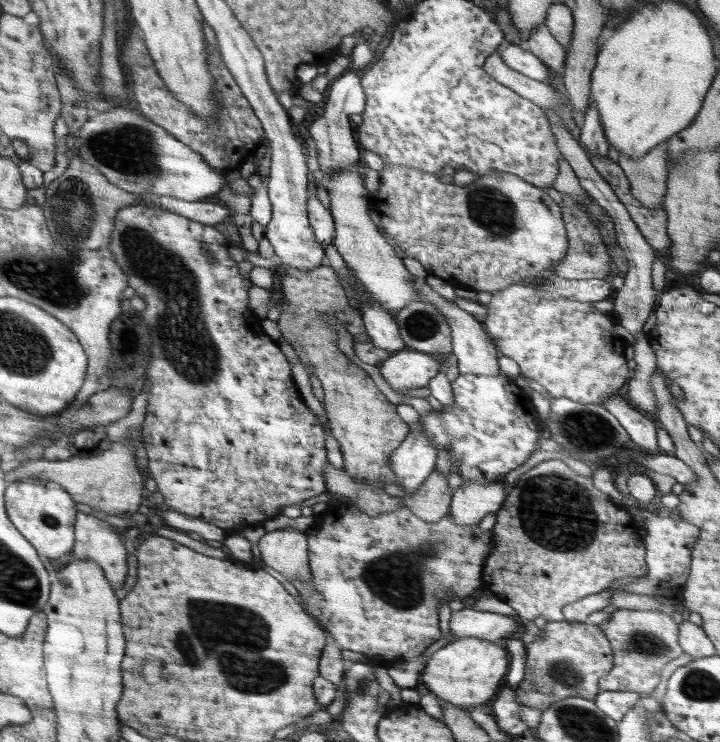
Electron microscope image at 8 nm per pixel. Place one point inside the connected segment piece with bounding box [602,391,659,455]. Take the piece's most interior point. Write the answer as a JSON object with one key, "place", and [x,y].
{"place":[641,430]}

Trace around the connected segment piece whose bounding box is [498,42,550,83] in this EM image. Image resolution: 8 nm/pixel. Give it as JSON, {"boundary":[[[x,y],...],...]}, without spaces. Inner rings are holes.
{"boundary":[[[505,42],[498,51],[502,61],[511,69],[540,82],[546,83],[550,80],[550,67],[540,61],[540,58],[532,54],[524,45],[518,46]]]}

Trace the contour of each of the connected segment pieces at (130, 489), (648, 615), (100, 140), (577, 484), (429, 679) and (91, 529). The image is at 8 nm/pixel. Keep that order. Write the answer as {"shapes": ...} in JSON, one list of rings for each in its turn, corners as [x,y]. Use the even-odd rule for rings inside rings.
{"shapes":[[[[113,442],[112,449],[96,456],[70,457],[68,460],[24,460],[11,471],[6,472],[7,482],[24,479],[40,479],[54,481],[70,493],[74,502],[88,504],[106,514],[124,516],[143,510],[145,483],[138,471],[136,455],[128,442]]],[[[617,609],[598,627],[604,631],[613,653],[613,668],[600,678],[599,691],[633,691],[651,695],[661,681],[662,669],[683,655],[678,644],[679,625],[663,611]]],[[[114,108],[110,112],[92,113],[76,134],[66,136],[66,145],[66,157],[69,162],[70,157],[78,155],[104,175],[113,186],[130,193],[150,193],[193,202],[218,193],[228,184],[224,172],[210,167],[200,153],[196,153],[172,133],[155,122],[150,122],[148,117],[138,114],[132,108]]],[[[543,461],[527,472],[524,472],[508,493],[508,497],[506,497],[500,510],[497,510],[496,525],[491,530],[494,531],[496,546],[492,548],[492,552],[488,554],[488,558],[484,562],[484,568],[482,569],[482,576],[480,578],[482,579],[483,589],[490,590],[502,602],[506,602],[508,606],[512,606],[516,610],[516,617],[518,617],[521,624],[523,624],[522,620],[534,620],[535,618],[545,618],[547,621],[562,621],[564,620],[562,607],[568,603],[576,602],[589,594],[596,594],[597,592],[603,591],[614,580],[620,580],[620,578],[626,578],[628,576],[632,576],[632,578],[643,576],[648,570],[648,564],[646,564],[645,560],[646,547],[639,535],[638,522],[634,519],[634,516],[622,508],[622,506],[612,502],[608,496],[602,494],[593,485],[592,477],[575,473],[563,461]]],[[[462,637],[454,639],[434,652],[425,664],[420,681],[430,694],[452,705],[476,708],[490,700],[505,683],[510,655],[494,641],[484,638]]],[[[77,512],[75,520],[75,541],[74,548],[66,559],[71,560],[92,560],[100,566],[100,570],[104,572],[104,576],[108,578],[110,586],[113,589],[122,587],[122,582],[125,582],[128,576],[128,550],[124,545],[124,541],[118,535],[118,529],[110,523],[98,519],[93,515]]]]}

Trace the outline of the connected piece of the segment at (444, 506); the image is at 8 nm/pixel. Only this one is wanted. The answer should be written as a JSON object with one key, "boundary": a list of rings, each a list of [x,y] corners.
{"boundary":[[[434,470],[404,504],[418,518],[433,523],[449,513],[452,495],[447,476]]]}

